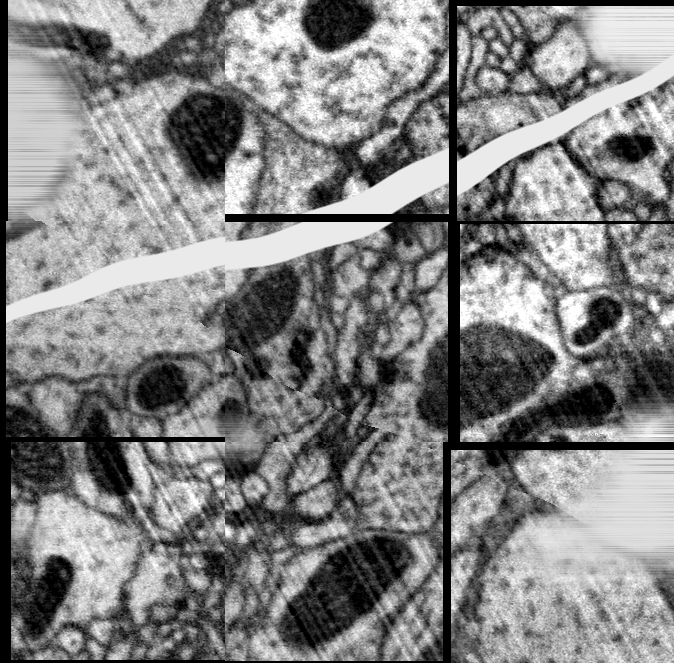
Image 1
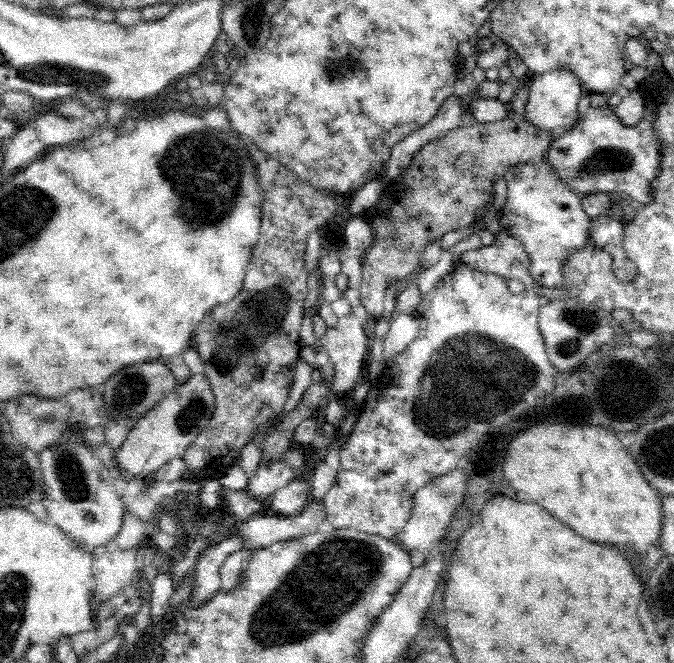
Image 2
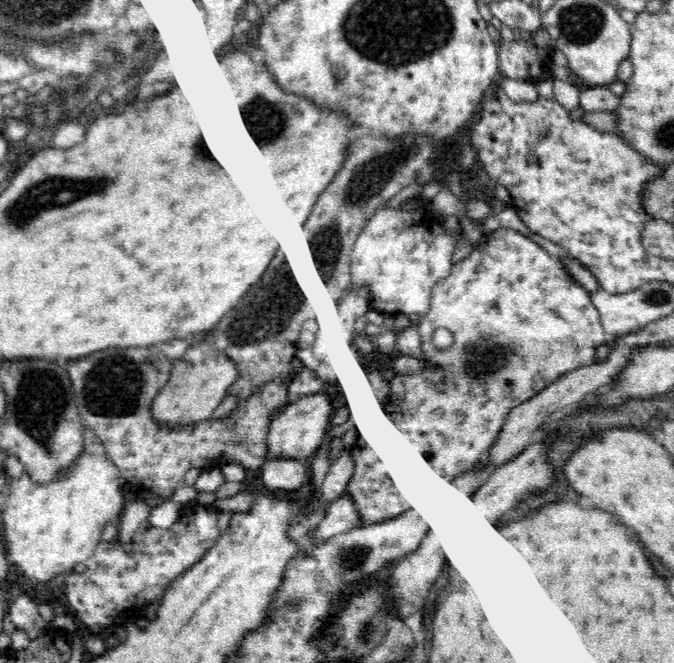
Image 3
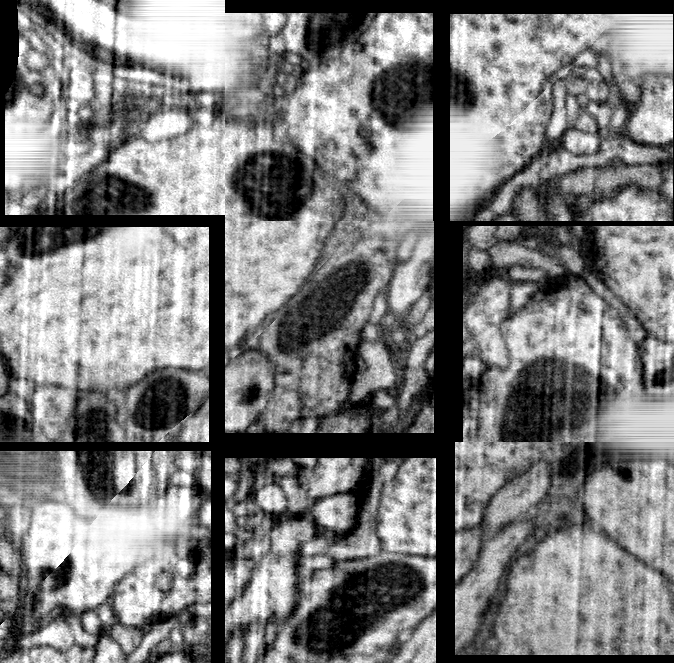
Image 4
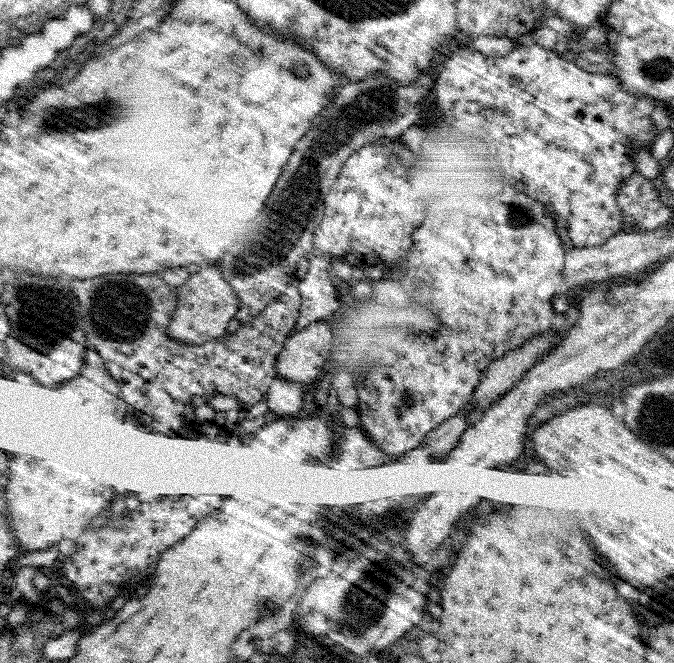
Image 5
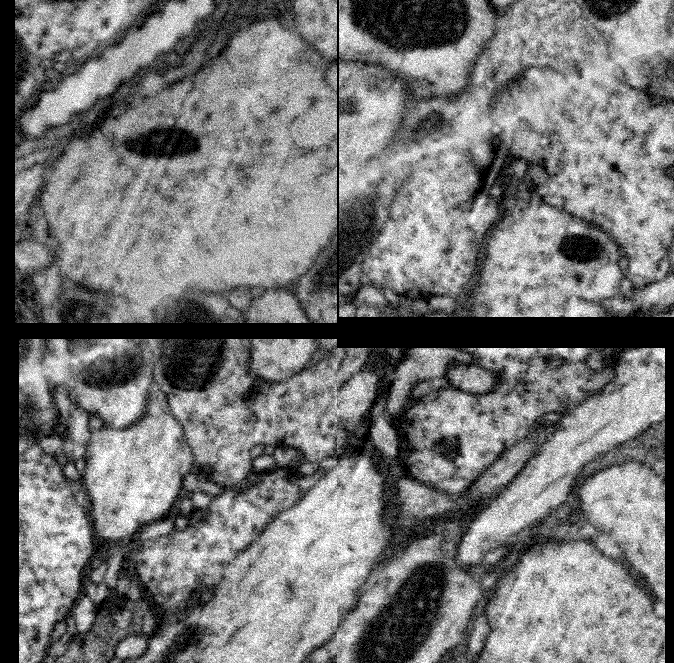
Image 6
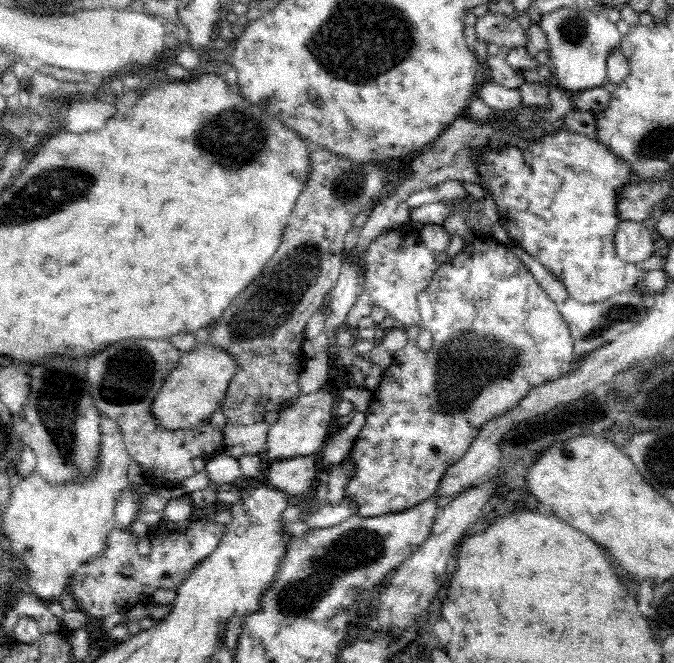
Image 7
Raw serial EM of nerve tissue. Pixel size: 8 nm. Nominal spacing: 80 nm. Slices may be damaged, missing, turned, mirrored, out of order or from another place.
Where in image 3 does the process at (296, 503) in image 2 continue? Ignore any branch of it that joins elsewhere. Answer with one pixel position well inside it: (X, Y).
(280, 476)

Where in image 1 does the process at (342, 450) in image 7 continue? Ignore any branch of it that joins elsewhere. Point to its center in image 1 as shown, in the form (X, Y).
(342, 522)

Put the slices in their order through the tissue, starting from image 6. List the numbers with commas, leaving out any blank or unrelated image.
6, 5, 3, 7, 4, 1, 2

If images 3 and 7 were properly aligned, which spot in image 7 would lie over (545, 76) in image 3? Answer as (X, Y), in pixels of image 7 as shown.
(539, 80)

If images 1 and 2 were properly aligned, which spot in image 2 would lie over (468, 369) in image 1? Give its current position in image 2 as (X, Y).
(459, 376)

